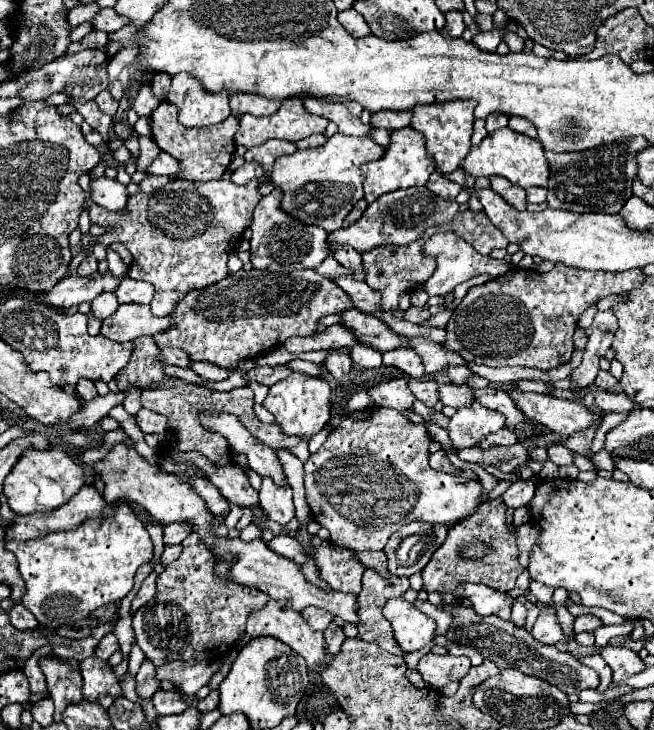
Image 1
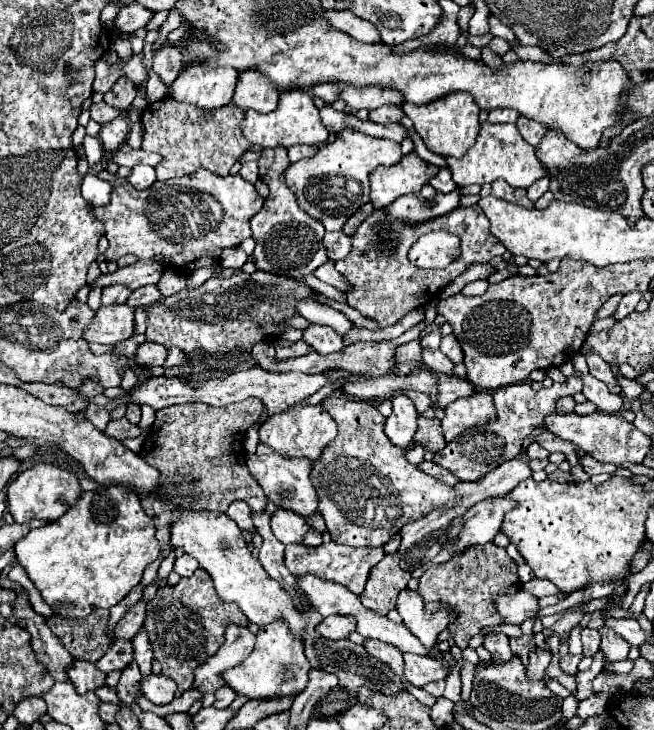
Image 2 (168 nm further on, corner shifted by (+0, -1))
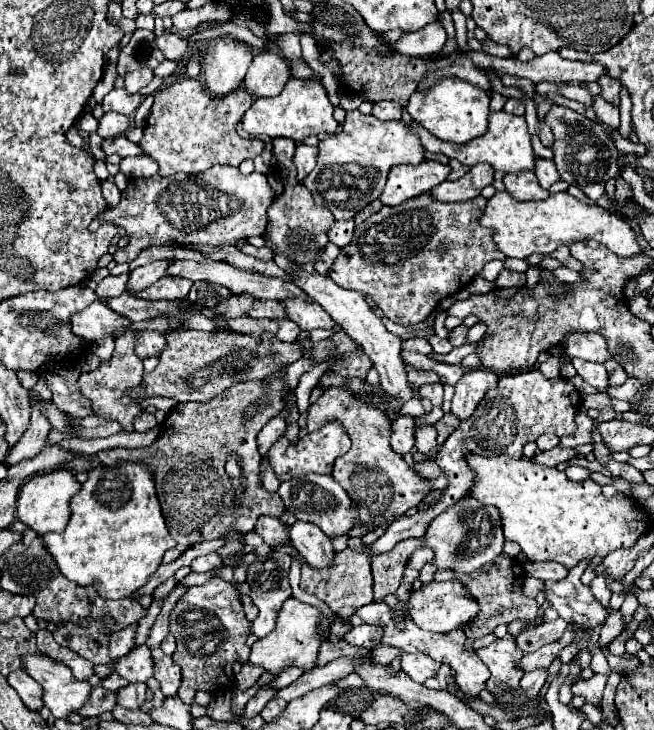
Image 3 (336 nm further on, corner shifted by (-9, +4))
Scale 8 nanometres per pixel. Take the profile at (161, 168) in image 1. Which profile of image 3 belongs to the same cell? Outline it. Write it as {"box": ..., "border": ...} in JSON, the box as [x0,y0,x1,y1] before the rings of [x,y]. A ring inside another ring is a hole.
{"box":[101,137,143,157],"border":[[[109,137],[109,139],[103,139],[103,143],[101,143],[101,151],[105,153],[105,155],[119,155],[119,157],[127,157],[127,155],[141,155],[143,151],[141,151],[141,147],[139,145],[135,145],[135,143],[131,143],[131,141],[127,141],[127,137]]]}

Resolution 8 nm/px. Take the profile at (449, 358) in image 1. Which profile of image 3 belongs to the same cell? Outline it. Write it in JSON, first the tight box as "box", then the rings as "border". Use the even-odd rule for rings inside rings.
{"box":[449,325,469,347],"border":[[[459,325],[459,327],[455,327],[453,331],[449,331],[449,341],[451,341],[451,345],[453,345],[453,347],[461,347],[461,345],[467,341],[467,331],[469,331],[467,325]]]}

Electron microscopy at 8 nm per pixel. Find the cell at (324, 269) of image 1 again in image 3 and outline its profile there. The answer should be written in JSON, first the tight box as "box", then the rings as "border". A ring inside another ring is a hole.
{"box":[329,193,505,327],"border":[[[425,193],[395,207],[381,207],[377,213],[355,227],[351,243],[341,249],[329,271],[329,277],[343,289],[369,295],[385,313],[385,317],[393,323],[399,323],[403,327],[417,325],[425,321],[445,297],[451,297],[459,289],[467,287],[479,275],[487,261],[505,261],[503,253],[499,253],[493,241],[491,229],[479,225],[479,217],[486,203],[487,200],[481,195],[461,203],[443,203],[435,201],[431,193]],[[437,247],[443,247],[445,253],[437,253]]]}

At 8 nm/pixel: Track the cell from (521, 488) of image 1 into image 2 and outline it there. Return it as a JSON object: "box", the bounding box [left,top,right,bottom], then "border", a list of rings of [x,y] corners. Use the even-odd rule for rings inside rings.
{"box":[448,496,518,554],"border":[[[496,496],[476,504],[462,518],[456,518],[448,532],[448,542],[452,538],[458,538],[458,542],[454,544],[454,554],[460,554],[470,546],[494,540],[504,514],[514,506],[518,506],[518,502],[514,502],[510,496]]]}

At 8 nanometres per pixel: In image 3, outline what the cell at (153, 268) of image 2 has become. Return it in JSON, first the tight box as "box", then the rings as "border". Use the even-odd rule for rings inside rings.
{"box":[167,259,311,301],"border":[[[203,259],[199,263],[195,261],[175,261],[169,269],[167,275],[177,275],[177,277],[185,277],[191,281],[209,281],[209,283],[219,283],[223,287],[227,287],[231,293],[251,293],[255,299],[275,299],[275,301],[283,301],[287,297],[299,297],[299,299],[307,299],[311,301],[295,283],[291,281],[283,281],[277,277],[265,277],[257,271],[245,271],[245,269],[237,269],[225,261],[211,261],[211,259]]]}

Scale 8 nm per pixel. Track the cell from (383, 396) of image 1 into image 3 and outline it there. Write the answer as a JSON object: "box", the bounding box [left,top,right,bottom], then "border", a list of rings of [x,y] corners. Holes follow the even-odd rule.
{"box":[391,415,415,455],"border":[[[401,415],[393,425],[393,433],[391,433],[391,449],[399,455],[405,455],[411,451],[411,447],[415,445],[415,431],[413,431],[413,419]]]}

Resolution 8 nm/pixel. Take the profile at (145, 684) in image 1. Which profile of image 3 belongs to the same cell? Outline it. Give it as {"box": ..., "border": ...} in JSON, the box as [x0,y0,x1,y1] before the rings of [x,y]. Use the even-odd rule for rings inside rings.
{"box":[147,585,187,647],"border":[[[177,585],[163,601],[163,607],[161,607],[161,613],[157,615],[155,619],[155,625],[151,627],[151,633],[149,633],[149,639],[147,639],[147,645],[149,647],[161,647],[161,641],[167,637],[169,633],[169,615],[171,615],[171,609],[173,605],[177,605],[179,597],[183,597],[183,593],[187,591],[185,585]]]}

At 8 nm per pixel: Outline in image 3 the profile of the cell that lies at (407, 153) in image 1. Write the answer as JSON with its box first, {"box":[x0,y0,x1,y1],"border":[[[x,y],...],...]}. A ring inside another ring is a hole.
{"box":[379,161,449,207],"border":[[[423,161],[419,165],[395,165],[389,171],[387,185],[379,199],[383,201],[383,205],[389,207],[399,205],[443,183],[449,171],[449,165],[441,165],[437,161]]]}

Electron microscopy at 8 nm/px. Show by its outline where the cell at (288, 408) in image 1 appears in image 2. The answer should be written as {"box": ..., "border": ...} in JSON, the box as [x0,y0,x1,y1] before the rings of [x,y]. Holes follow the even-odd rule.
{"box":[260,404,336,460],"border":[[[294,404],[290,406],[290,410],[282,412],[282,414],[272,414],[262,426],[260,426],[260,442],[272,446],[278,454],[282,456],[288,456],[288,458],[310,458],[310,460],[316,460],[324,446],[336,438],[336,422],[330,414],[326,414],[326,410],[316,404],[316,406],[310,406],[310,404]]]}

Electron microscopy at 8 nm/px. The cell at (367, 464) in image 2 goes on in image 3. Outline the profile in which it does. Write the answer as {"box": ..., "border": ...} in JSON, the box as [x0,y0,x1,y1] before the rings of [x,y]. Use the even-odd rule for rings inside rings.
{"box":[307,387,431,525],"border":[[[335,387],[335,389],[327,389],[319,397],[319,401],[309,407],[307,431],[311,433],[321,429],[329,421],[341,423],[353,443],[349,453],[345,453],[335,461],[331,475],[351,495],[353,507],[359,511],[361,525],[367,525],[371,521],[379,525],[385,519],[393,521],[405,515],[407,509],[417,507],[421,503],[421,499],[429,493],[431,483],[419,477],[403,461],[401,455],[393,453],[393,449],[389,447],[391,421],[379,409],[375,409],[365,401],[359,401],[359,397],[355,397],[353,393]]]}

